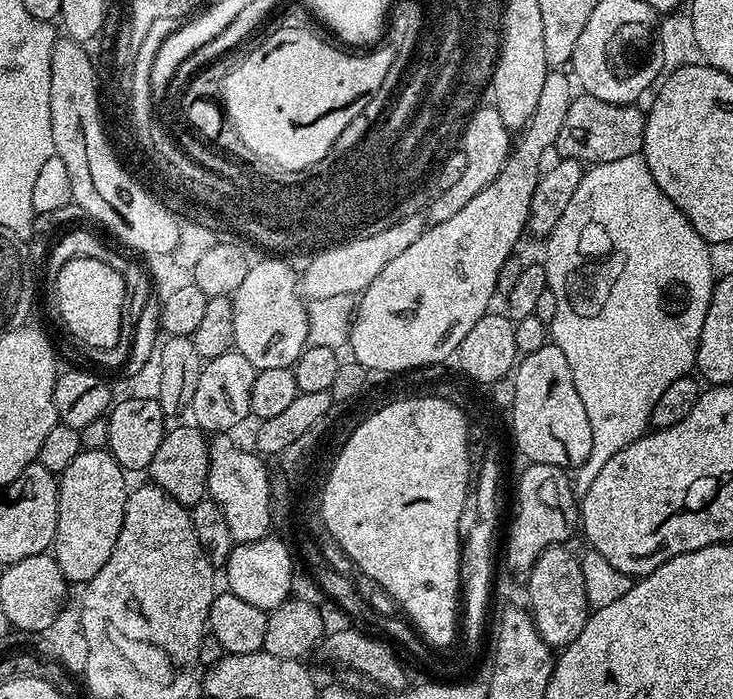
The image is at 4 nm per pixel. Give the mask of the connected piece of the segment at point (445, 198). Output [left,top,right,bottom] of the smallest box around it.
[430,107,510,224]

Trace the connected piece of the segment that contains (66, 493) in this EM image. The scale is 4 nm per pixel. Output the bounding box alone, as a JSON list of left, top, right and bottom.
[54,450,130,586]

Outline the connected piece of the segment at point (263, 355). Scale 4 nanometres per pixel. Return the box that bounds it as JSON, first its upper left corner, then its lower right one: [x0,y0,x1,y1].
[230,259,310,370]

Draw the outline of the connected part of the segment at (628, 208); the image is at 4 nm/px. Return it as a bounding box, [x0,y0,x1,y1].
[542,154,713,490]

